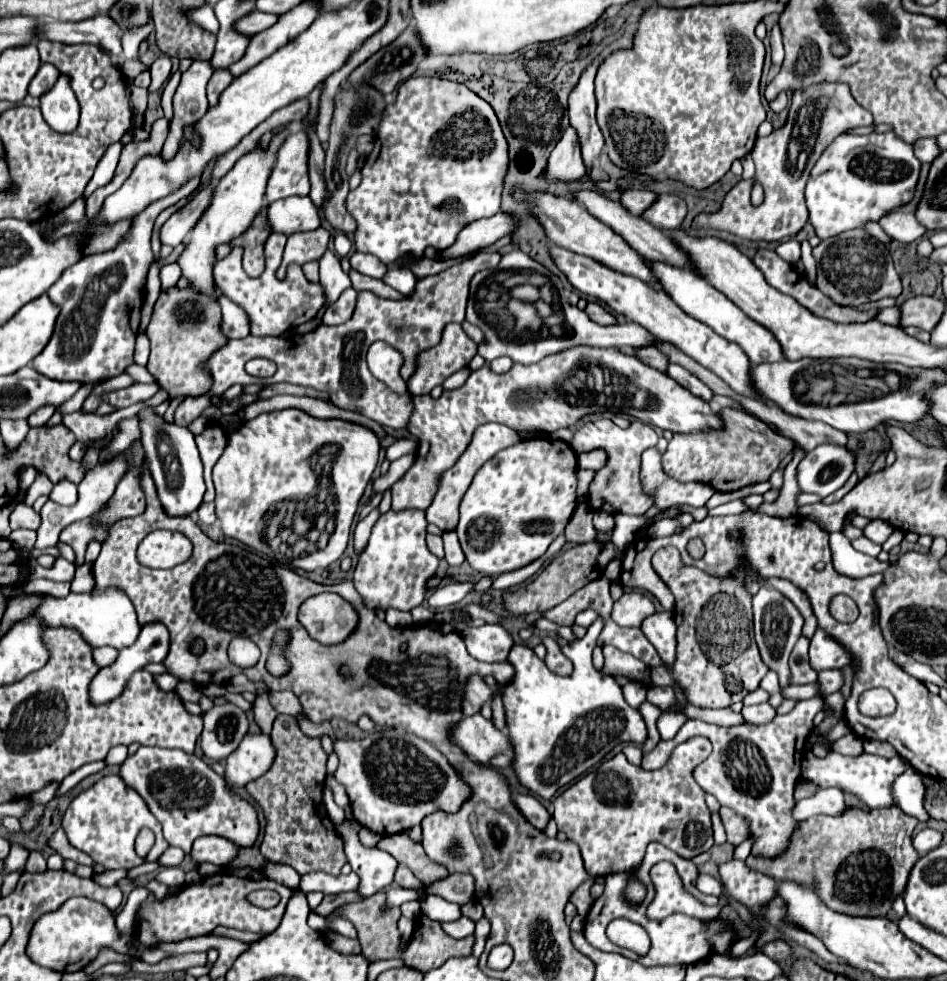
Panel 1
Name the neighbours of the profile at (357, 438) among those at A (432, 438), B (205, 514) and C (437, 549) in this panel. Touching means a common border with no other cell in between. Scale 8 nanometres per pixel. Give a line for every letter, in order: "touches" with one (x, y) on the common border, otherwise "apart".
A: apart
B: touches (214, 511)
C: apart

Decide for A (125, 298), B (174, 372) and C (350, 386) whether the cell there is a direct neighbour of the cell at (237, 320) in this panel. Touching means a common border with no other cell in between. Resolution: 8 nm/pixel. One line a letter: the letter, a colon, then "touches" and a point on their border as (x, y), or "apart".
A: apart
B: touches (221, 320)
C: touches (239, 338)

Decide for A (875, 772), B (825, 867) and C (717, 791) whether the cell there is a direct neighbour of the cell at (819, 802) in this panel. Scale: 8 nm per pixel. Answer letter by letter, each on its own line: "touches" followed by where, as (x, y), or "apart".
A: touches (834, 786)
B: touches (824, 814)
C: touches (793, 812)

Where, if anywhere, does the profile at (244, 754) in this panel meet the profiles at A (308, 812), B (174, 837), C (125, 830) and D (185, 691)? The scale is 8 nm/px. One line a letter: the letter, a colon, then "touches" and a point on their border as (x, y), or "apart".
A: touches (270, 765)
B: touches (226, 785)
C: apart
D: apart

